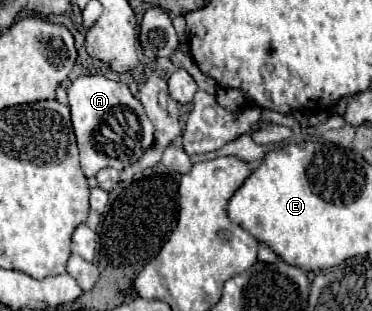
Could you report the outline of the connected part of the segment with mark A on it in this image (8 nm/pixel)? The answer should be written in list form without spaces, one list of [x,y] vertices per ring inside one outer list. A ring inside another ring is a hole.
[[[102,74],[80,76],[70,84],[68,100],[80,150],[80,164],[88,178],[96,176],[96,172],[106,166],[124,170],[138,162],[142,154],[152,146],[154,126],[146,116],[140,100],[132,96],[130,88],[124,82],[110,80]]]

